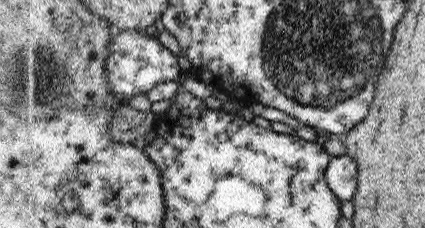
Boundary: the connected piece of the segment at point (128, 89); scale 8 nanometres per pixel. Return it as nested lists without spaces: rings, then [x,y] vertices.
[[[152,30],[122,31],[115,37],[112,44],[112,55],[109,56],[106,63],[106,75],[109,75],[112,92],[114,95],[121,95],[125,100],[129,100],[135,97],[135,95],[147,94],[161,83],[180,80],[183,74],[185,74],[185,71],[181,69],[181,65],[179,65],[179,55],[167,49],[167,47],[159,41],[157,32]]]

